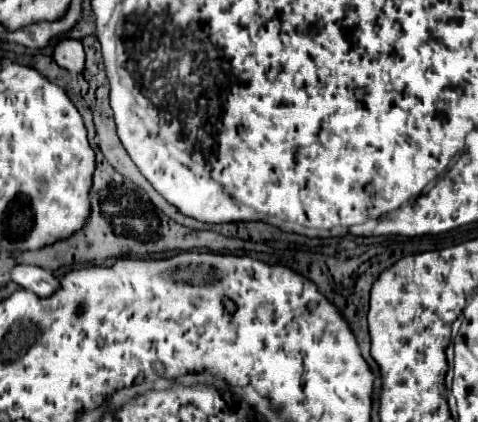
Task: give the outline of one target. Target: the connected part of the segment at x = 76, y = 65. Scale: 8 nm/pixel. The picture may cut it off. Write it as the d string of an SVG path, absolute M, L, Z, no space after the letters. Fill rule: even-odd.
M78 40L58 42L58 46L54 50L54 62L60 68L80 74L84 70L84 60L86 60L86 54L84 54L84 48L82 48L82 44Z

